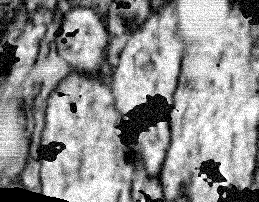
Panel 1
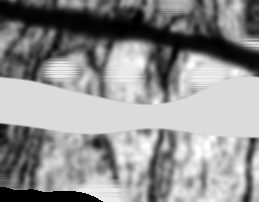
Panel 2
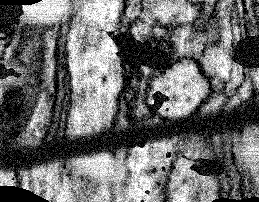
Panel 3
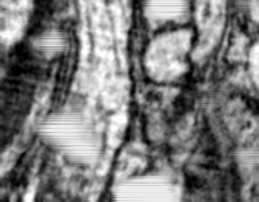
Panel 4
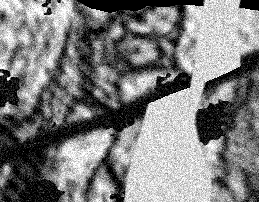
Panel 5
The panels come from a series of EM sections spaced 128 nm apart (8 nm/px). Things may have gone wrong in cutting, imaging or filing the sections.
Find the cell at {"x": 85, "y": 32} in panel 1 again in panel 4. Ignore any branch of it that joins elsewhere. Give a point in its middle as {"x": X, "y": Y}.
{"x": 165, "y": 59}

